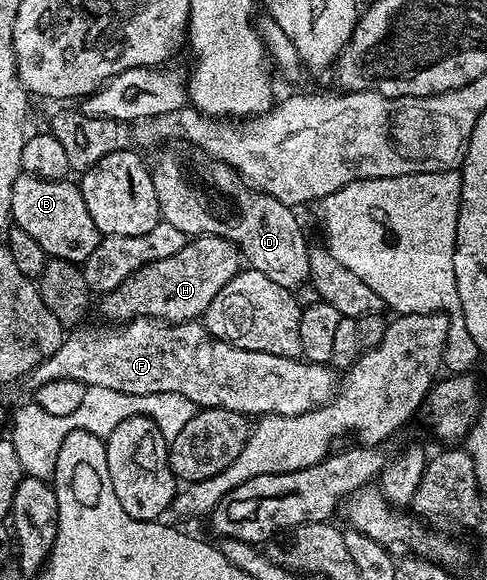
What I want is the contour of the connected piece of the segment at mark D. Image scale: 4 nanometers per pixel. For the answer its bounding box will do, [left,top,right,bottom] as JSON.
[152,156,311,290]

